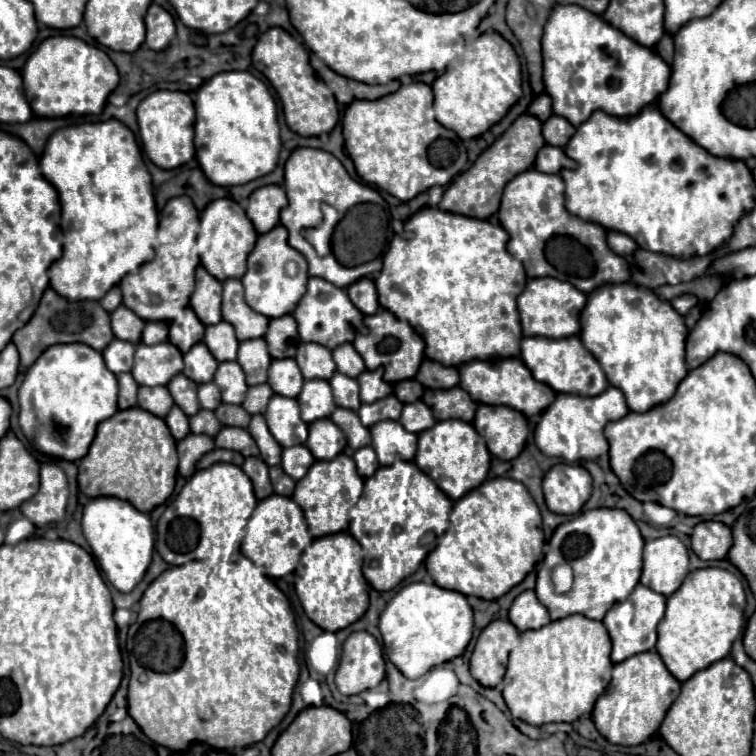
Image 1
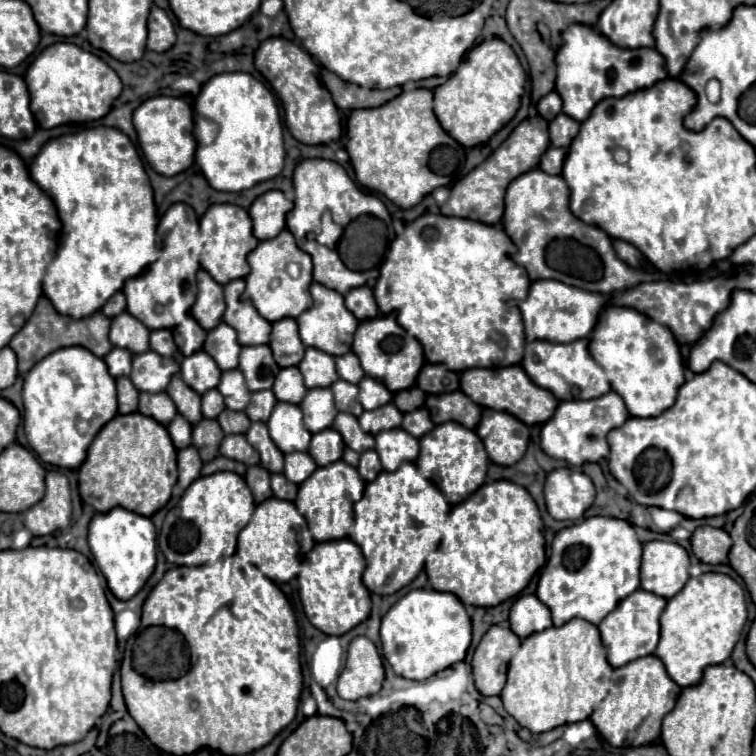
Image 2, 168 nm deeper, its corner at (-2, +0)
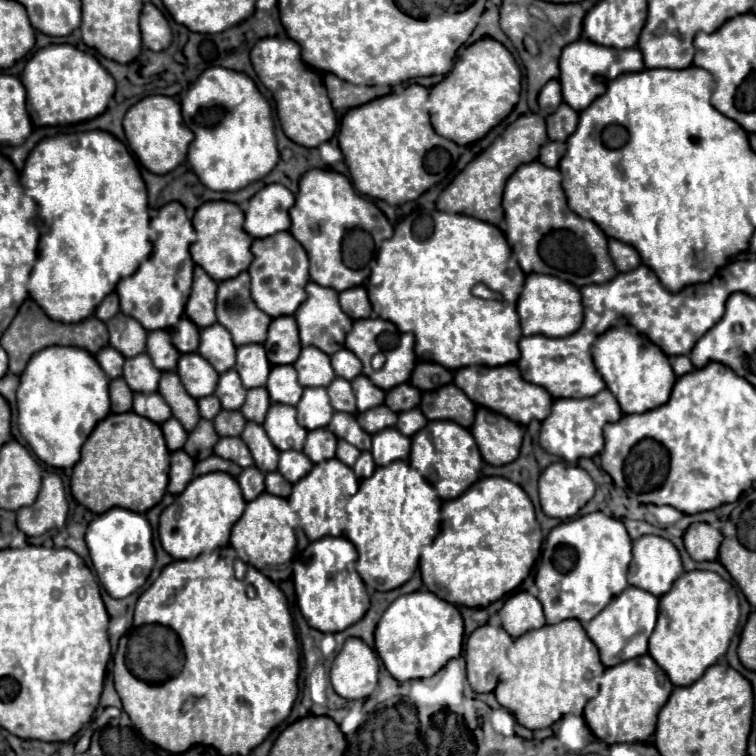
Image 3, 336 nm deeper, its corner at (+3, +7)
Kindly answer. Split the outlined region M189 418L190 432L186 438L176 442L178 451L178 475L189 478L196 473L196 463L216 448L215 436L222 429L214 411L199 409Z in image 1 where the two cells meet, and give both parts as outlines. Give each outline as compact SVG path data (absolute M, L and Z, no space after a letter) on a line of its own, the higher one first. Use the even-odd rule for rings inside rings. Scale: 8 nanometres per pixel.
M199 409L189 418L190 432L192 434L208 435L208 438L215 438L219 430L222 429L219 419L215 416L214 411Z
M189 432L186 438L176 442L176 448L178 451L178 475L189 478L196 473L196 463L216 446L214 438Z

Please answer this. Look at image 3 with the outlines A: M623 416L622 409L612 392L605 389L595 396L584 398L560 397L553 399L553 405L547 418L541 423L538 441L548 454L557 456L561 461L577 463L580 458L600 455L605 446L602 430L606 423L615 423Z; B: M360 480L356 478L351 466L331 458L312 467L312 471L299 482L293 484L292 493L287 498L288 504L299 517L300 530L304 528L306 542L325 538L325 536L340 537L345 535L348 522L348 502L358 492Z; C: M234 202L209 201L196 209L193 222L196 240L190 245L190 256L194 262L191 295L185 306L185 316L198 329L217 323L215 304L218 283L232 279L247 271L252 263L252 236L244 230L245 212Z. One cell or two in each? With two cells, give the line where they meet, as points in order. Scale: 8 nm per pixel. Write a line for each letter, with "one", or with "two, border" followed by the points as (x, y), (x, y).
A: one
B: one
C: two, border (194, 268), (199, 265), (217, 283)

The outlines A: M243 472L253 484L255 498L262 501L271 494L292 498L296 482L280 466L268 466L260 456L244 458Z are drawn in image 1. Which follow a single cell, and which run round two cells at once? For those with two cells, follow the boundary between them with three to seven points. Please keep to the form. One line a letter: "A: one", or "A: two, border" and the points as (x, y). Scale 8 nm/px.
A: two, border (269, 466), (268, 478), (274, 493)

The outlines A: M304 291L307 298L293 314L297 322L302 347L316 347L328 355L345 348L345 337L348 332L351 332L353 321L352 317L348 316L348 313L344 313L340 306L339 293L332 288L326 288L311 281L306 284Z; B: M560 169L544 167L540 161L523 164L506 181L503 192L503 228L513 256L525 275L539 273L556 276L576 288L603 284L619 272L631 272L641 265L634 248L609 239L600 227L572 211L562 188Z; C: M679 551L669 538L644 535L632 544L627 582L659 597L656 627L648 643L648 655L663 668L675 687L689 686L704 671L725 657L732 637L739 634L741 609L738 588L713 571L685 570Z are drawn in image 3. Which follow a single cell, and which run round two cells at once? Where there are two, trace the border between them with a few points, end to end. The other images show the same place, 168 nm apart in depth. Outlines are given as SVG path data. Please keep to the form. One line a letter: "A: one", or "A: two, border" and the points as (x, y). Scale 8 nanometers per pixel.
A: one
B: two, border (609, 239), (606, 243), (607, 249), (618, 272)
C: two, border (684, 572), (673, 582), (671, 588), (659, 597)

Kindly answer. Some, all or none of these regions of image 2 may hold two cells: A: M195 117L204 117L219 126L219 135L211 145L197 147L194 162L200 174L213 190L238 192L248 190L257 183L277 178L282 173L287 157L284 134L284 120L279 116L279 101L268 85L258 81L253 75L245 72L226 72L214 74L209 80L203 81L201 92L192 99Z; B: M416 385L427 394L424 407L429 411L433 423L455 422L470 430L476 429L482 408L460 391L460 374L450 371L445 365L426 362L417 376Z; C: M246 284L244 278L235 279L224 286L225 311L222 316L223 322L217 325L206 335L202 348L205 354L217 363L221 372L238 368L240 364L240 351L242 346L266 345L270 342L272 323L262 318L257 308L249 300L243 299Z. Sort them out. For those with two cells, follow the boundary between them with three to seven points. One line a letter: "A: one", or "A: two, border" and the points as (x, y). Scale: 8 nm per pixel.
A: one
B: two, border (459, 390), (453, 390), (448, 393), (427, 394)
C: two, border (223, 322), (226, 322), (234, 330), (236, 339), (242, 345)

